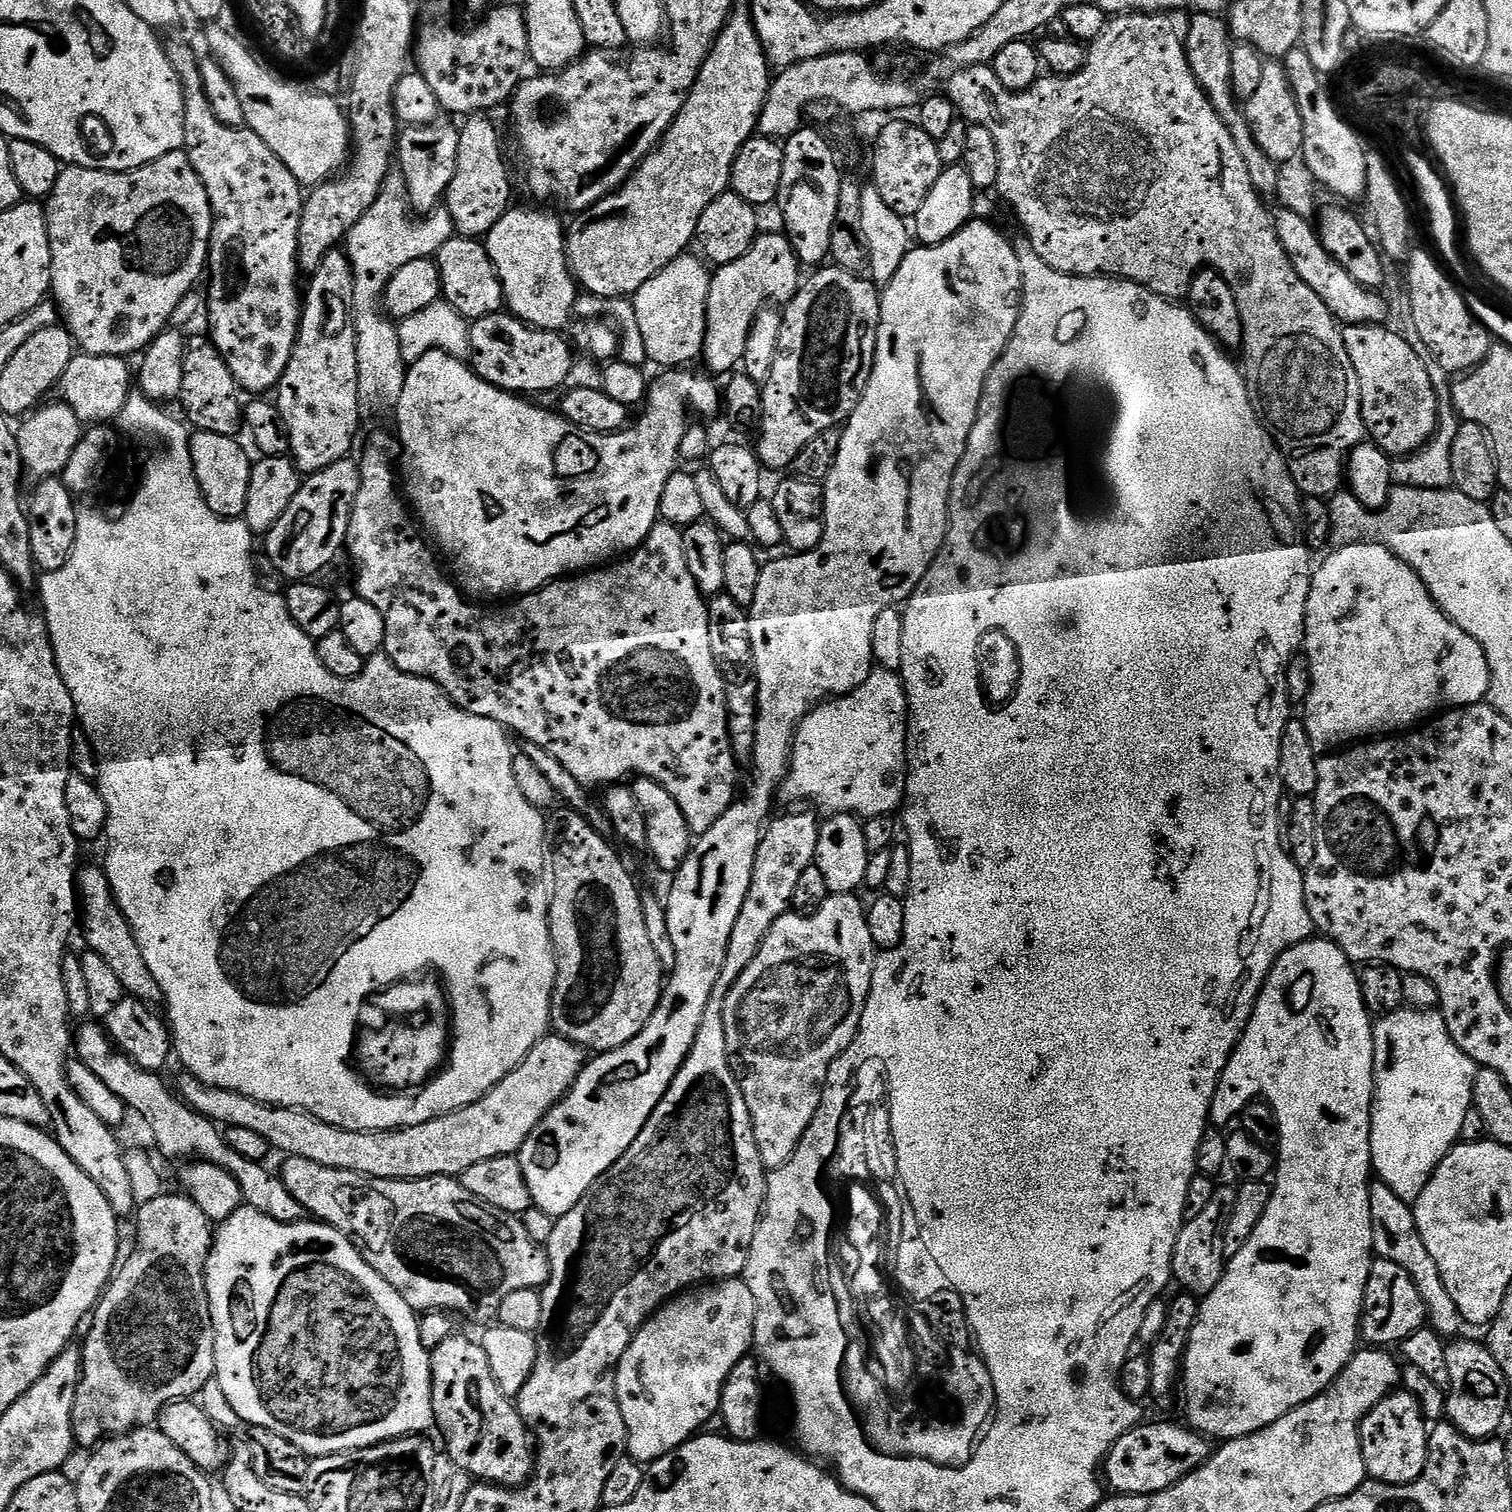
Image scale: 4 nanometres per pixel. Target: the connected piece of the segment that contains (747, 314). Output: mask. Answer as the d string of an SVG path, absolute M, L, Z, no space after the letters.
M779 231L767 232L756 237L754 246L750 246L750 250L746 250L746 254L738 258L738 262L719 265L715 269L716 272L711 273L702 353L702 361L704 360L705 366L709 368L705 368L709 373L731 373L735 369L732 367L735 364L737 367L744 359L746 338L750 338L750 330L761 308L769 302L775 302L780 306L787 305L800 289L802 265L787 235Z

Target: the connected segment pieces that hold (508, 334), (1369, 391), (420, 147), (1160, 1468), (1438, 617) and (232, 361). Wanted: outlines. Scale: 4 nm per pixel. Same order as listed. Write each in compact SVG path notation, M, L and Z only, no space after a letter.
M507 311L495 312L481 320L471 321L468 330L470 367L472 371L503 392L532 394L552 392L564 388L567 375L572 370L572 348L558 332L547 332L524 324Z
M1350 324L1343 329L1343 333L1346 354L1350 354L1354 374L1358 374L1362 422L1367 439L1389 458L1409 456L1418 451L1432 439L1438 418L1438 397L1425 364L1414 354L1406 338L1398 338L1384 324Z
M437 122L426 126L405 127L398 137L395 159L406 176L409 201L416 214L429 214L441 207L447 197L450 178L454 178L454 166L458 158L460 129L454 123Z
M1141 1422L1131 1428L1104 1457L1102 1476L1113 1493L1122 1496L1145 1496L1166 1490L1186 1478L1198 1466L1208 1461L1209 1437L1202 1436L1180 1424L1147 1424Z
M1351 544L1345 548L1329 551L1328 554L1329 556L1321 564L1319 561L1318 567L1312 573L1302 649L1303 655L1308 657L1310 678L1312 679L1308 697L1302 705L1302 711L1304 711L1302 719L1317 754L1328 754L1333 750L1340 750L1345 746L1367 741L1369 738L1384 738L1389 734L1403 733L1405 730L1427 721L1429 717L1441 710L1469 708L1470 705L1481 703L1487 697L1488 688L1492 685L1492 671L1486 662L1486 654L1482 650L1482 646L1478 646L1478 642L1474 638L1470 638L1470 634L1466 634L1466 630L1459 628L1432 601L1428 587L1424 585L1422 578L1418 578L1418 574L1409 564L1402 562L1402 558L1393 554L1392 549L1381 544Z
M169 39L166 47L168 57L170 58L170 66L174 66L184 91L183 151L188 153L190 166L194 166L198 178L202 178L202 186L206 186L206 194L210 198L210 206L212 207L212 237L208 243L208 262L206 265L207 275L209 277L212 275L212 281L209 282L208 288L206 287L206 319L208 318L208 324L212 327L210 339L212 345L222 354L226 366L230 366L230 374L234 374L237 385L245 393L268 394L268 391L271 393L280 383L280 379L292 357L292 352L296 349L296 339L300 329L300 313L302 311L302 280L300 284L300 279L302 279L302 273L300 270L300 255L298 254L298 232L302 222L306 192L298 182L298 178L294 178L294 174L290 174L290 170L286 170L286 162L282 162L282 158L278 158L278 154L274 154L274 150L270 150L270 146L266 146L266 142L262 142L262 138L258 138L258 134L251 132L247 126L231 128L222 122L218 122L214 110L210 108L210 98L206 98L206 90L202 84L202 74L200 73L201 57L199 55L196 56L195 50L184 40L171 41Z

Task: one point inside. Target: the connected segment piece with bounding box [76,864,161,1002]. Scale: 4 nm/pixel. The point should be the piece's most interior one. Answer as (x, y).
(106, 928)

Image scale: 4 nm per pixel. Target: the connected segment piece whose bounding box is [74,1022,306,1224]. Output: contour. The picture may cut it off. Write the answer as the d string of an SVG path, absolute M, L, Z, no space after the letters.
M81 1023L74 1032L74 1052L75 1055L129 1109L132 1108L144 1119L146 1127L152 1131L152 1136L156 1139L156 1148L168 1160L187 1161L195 1158L205 1164L213 1164L219 1168L224 1168L234 1177L240 1187L240 1195L246 1201L247 1207L257 1208L262 1214L274 1218L278 1222L292 1224L296 1220L305 1219L304 1208L286 1190L286 1186L281 1182L279 1175L270 1173L264 1169L263 1163L242 1158L242 1154L234 1154L230 1146L224 1140L224 1132L212 1120L207 1120L202 1114L198 1114L193 1108L188 1107L175 1091L168 1092L166 1085L160 1081L161 1077L154 1072L142 1070L125 1052L121 1052L112 1043L108 1033L104 1031L99 1023Z

